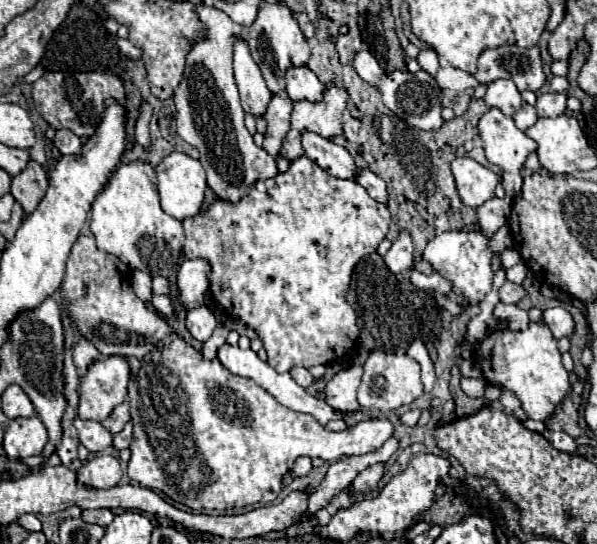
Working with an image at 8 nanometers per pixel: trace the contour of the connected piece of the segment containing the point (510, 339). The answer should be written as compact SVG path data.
M529 323L525 331L493 331L479 343L475 365L491 385L515 393L515 397L521 401L521 409L533 421L545 421L571 387L569 373L561 365L557 339L549 331L549 327L541 323Z

